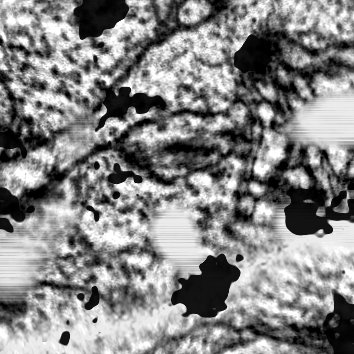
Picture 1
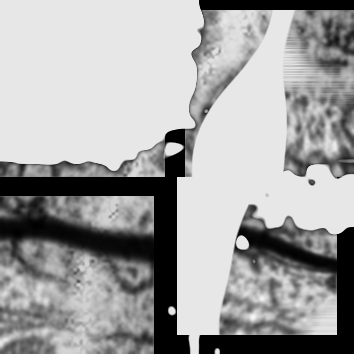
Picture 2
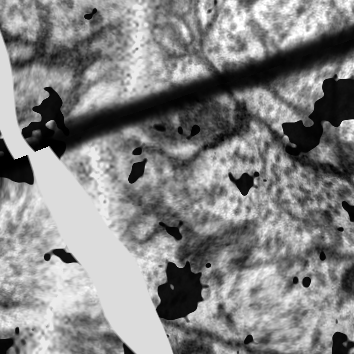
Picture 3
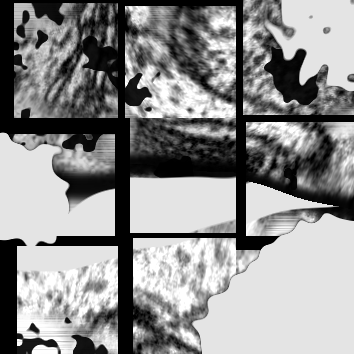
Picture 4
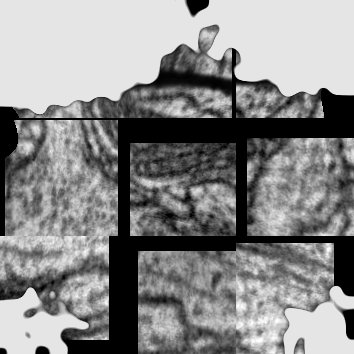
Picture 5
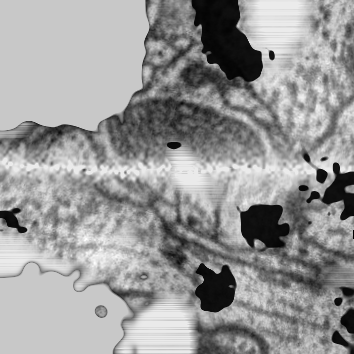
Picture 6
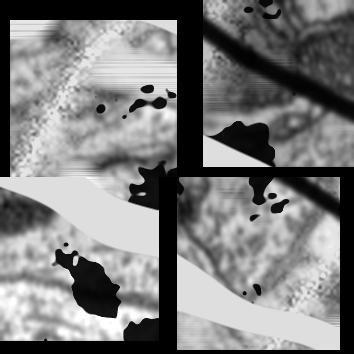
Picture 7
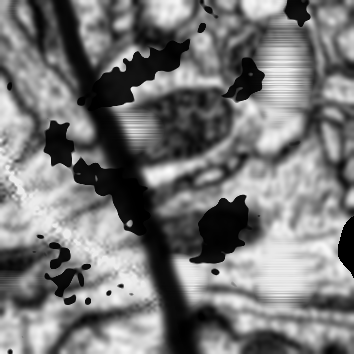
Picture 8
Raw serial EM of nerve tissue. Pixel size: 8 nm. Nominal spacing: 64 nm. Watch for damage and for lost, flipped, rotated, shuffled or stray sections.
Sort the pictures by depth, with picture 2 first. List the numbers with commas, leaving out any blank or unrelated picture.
2, 1, 3, 4, 5, 6, 7, 8

